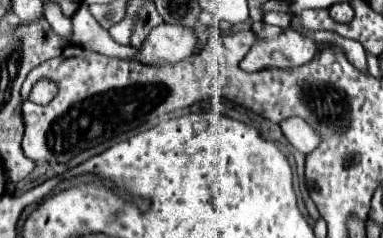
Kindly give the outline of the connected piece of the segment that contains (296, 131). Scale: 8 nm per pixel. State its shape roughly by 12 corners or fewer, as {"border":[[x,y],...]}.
{"border":[[301,119],[281,123],[285,139],[303,155],[317,143],[317,133]]}

